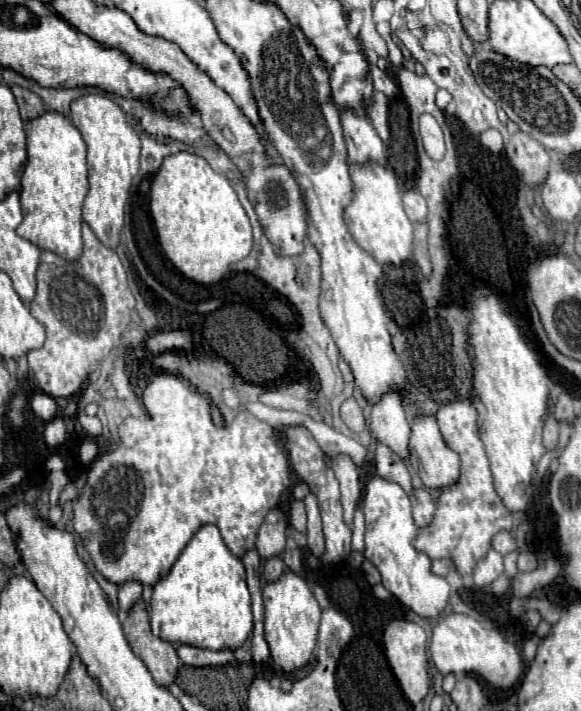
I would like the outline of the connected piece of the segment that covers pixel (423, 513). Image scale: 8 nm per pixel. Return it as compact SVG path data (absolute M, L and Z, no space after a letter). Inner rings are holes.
M413 489L411 493L411 509L413 509L413 519L417 527L425 527L431 517L433 517L433 499L427 489Z

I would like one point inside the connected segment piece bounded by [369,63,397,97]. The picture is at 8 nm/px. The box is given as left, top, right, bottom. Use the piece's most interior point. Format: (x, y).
(382, 82)

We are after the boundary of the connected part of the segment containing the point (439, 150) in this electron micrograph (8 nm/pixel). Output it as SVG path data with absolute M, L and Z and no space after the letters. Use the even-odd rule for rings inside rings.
M421 115L421 137L423 137L425 151L431 159L441 159L445 155L443 131L431 115Z

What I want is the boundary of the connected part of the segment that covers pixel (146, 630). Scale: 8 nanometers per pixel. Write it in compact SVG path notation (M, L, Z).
M139 599L127 613L127 619L123 621L123 631L133 653L145 663L157 685L167 687L169 683L173 683L177 667L181 663L179 655L169 641L163 641L161 637L155 637L151 633L149 613L143 599Z

